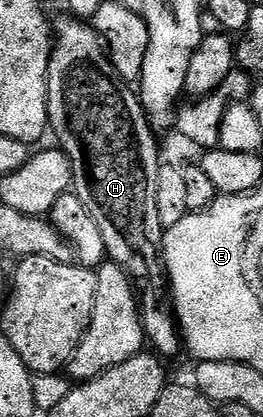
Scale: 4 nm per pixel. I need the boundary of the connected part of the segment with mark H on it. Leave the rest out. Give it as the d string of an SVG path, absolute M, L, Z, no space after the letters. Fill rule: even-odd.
M75 18L55 21L54 43L50 70L48 71L48 122L56 131L55 143L68 156L72 167L72 188L82 198L86 210L94 214L98 230L102 230L102 242L106 242L107 259L128 273L134 281L140 305L140 321L144 338L152 344L161 357L176 356L182 352L182 333L171 307L164 308L164 296L169 295L170 281L166 275L162 249L165 229L158 222L158 205L154 202L154 190L158 182L158 170L162 163L156 149L157 133L148 122L148 115L140 105L140 97L130 89L129 81L123 80L110 62L104 41L91 23Z

